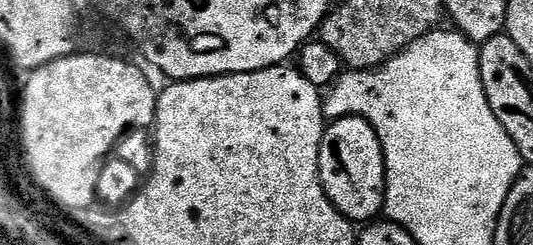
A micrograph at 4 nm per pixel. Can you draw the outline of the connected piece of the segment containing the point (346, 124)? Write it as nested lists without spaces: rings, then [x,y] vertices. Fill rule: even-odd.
[[[339,117],[327,124],[320,143],[320,175],[328,199],[352,223],[373,222],[383,212],[386,160],[376,131],[364,118]]]

